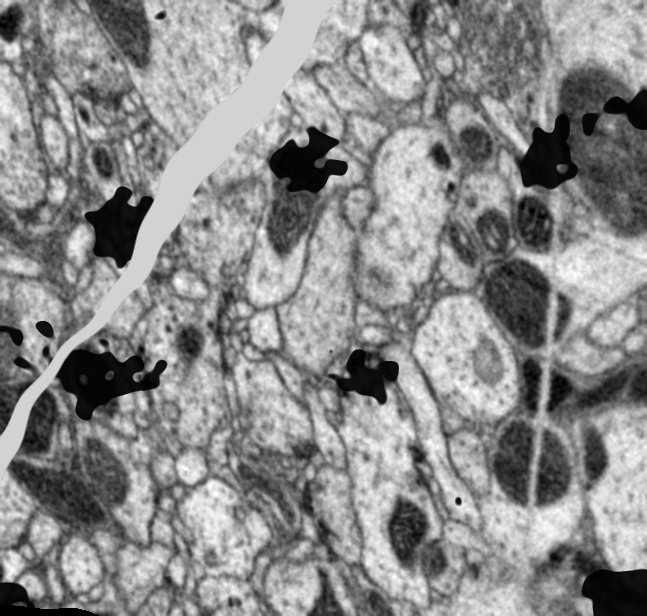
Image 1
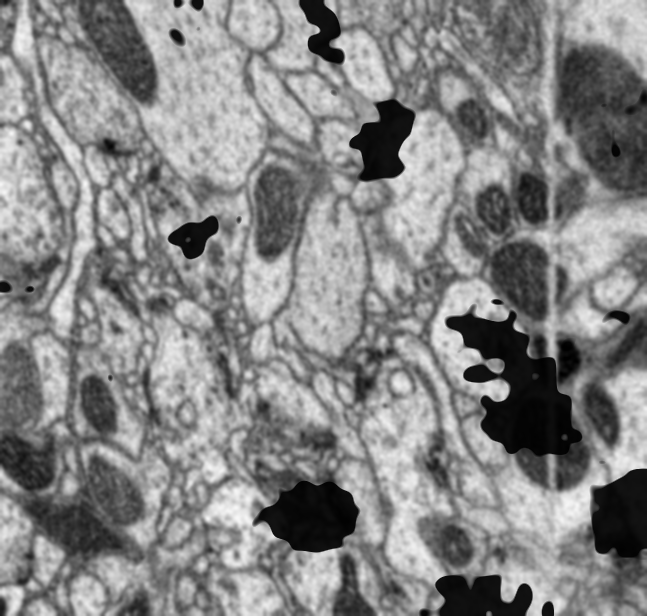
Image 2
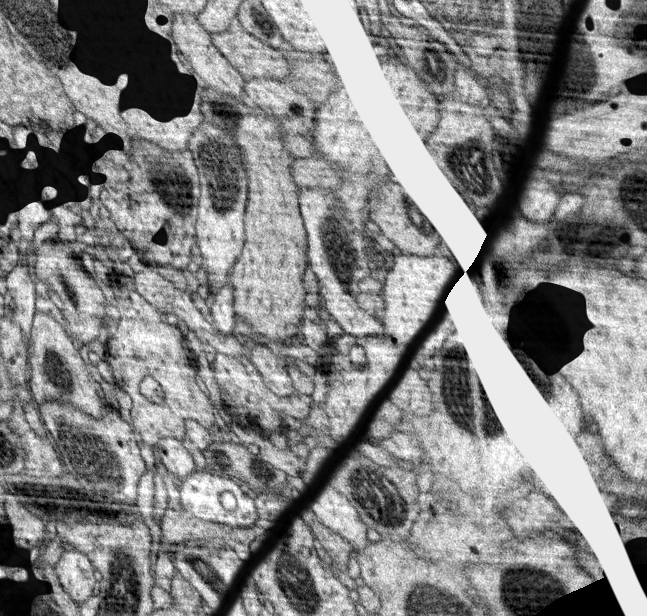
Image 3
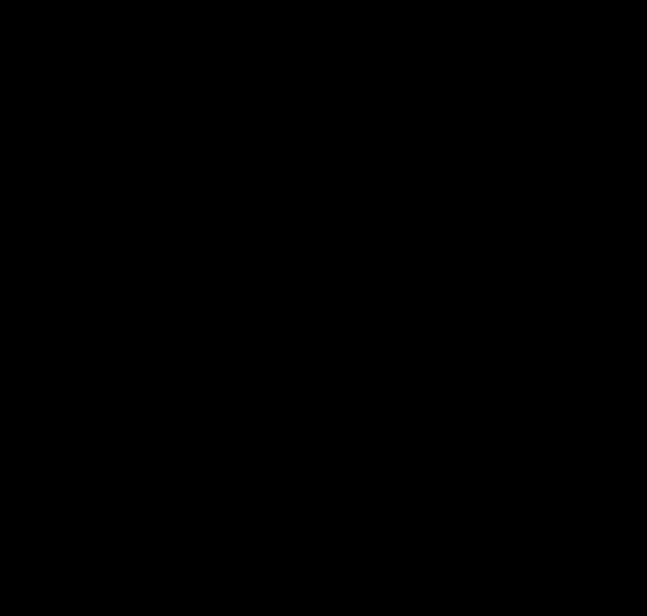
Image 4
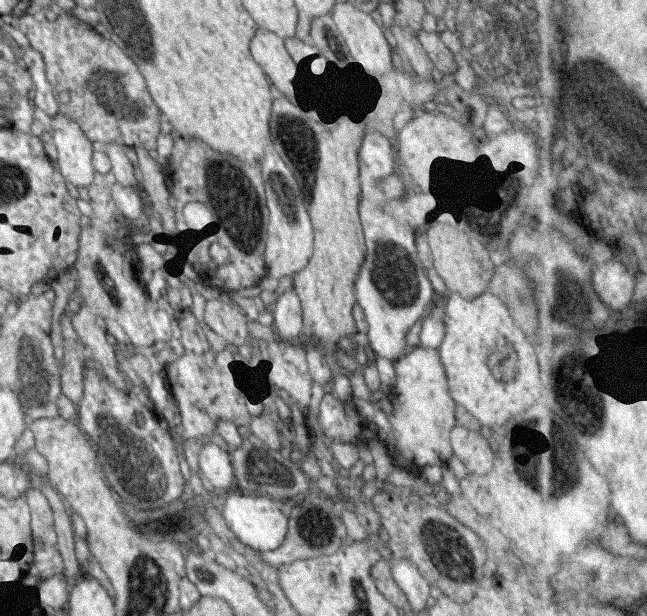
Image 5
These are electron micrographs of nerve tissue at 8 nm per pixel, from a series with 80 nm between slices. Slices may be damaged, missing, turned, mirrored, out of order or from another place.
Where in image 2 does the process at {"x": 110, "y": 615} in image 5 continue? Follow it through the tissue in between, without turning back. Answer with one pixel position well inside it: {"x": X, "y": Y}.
{"x": 88, "y": 599}

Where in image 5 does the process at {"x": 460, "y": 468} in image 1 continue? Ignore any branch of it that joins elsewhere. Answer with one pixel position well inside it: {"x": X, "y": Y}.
{"x": 469, "y": 446}

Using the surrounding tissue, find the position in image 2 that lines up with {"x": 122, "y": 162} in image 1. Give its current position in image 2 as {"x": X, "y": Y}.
{"x": 131, "y": 206}

